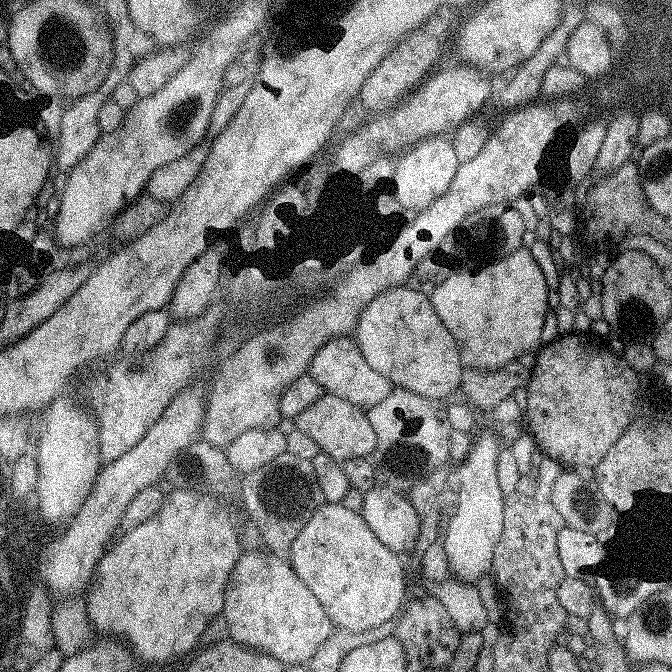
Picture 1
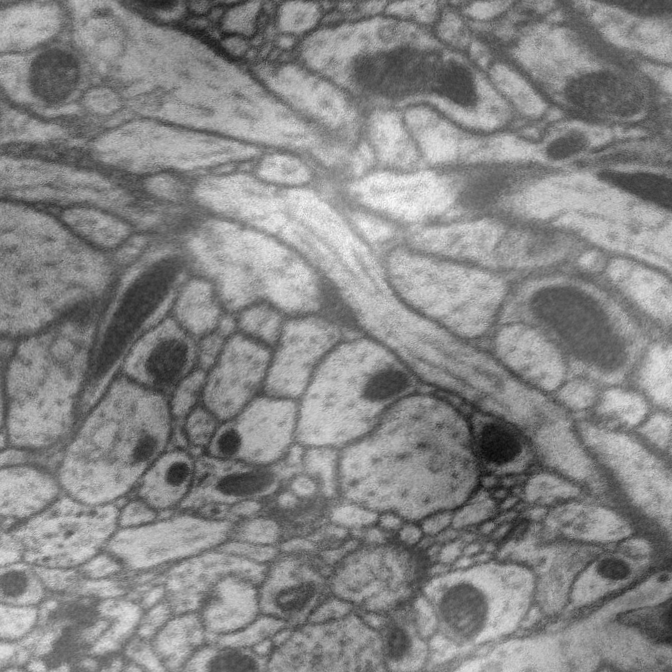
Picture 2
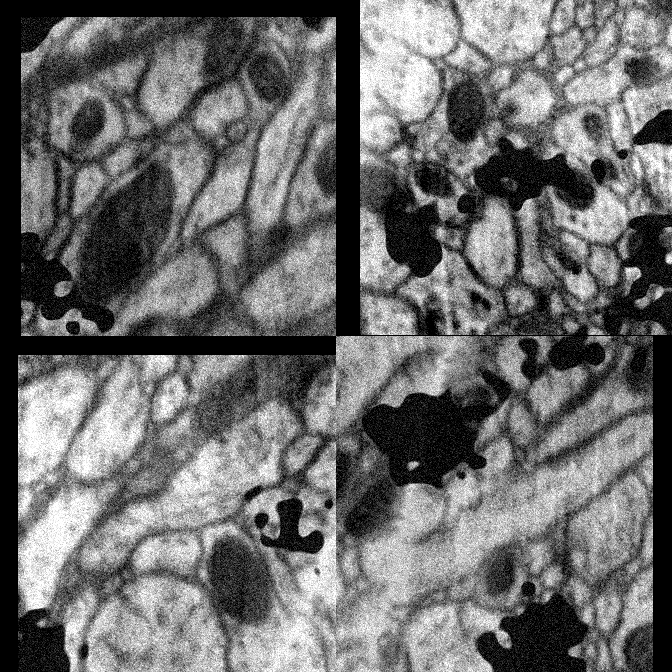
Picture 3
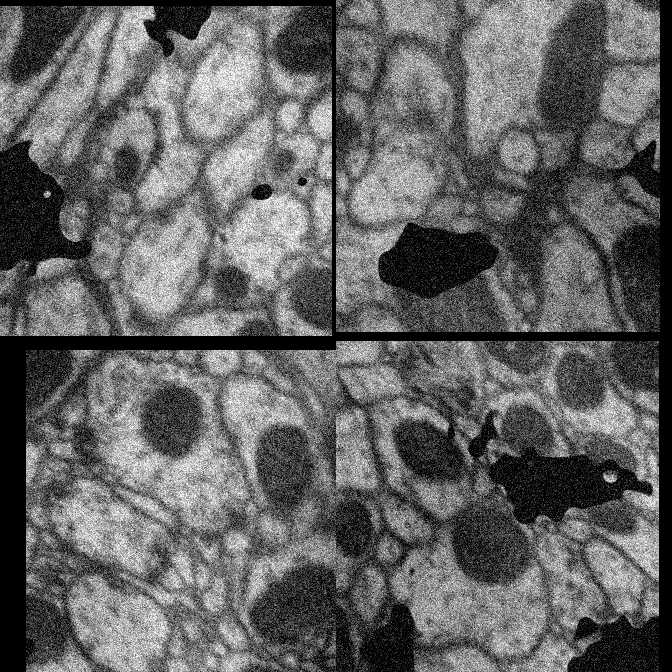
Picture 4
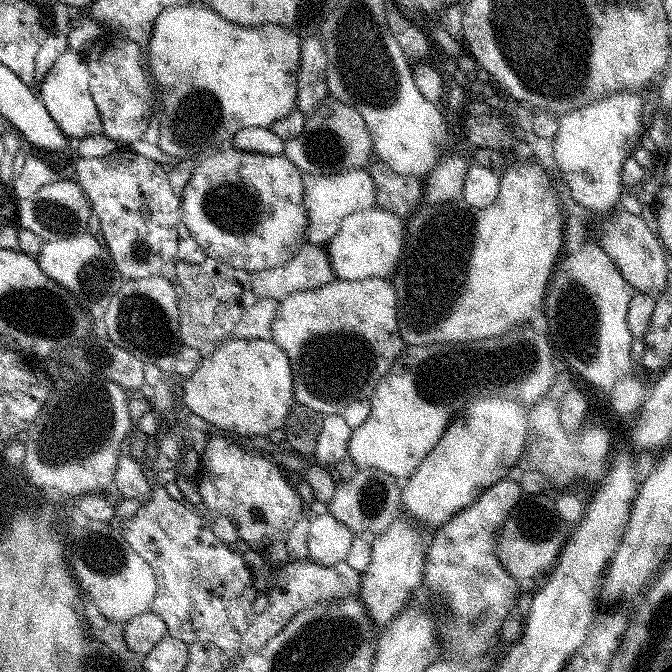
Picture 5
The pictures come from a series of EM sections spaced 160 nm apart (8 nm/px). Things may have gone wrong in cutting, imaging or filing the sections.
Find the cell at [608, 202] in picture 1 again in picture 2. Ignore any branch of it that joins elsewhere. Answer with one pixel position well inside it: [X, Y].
[557, 566]

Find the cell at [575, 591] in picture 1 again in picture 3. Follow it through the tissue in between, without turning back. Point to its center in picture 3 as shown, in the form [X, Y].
[605, 265]

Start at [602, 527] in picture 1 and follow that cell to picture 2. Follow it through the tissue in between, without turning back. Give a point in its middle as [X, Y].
[295, 585]

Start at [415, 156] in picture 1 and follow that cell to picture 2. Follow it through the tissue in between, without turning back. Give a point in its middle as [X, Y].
[522, 351]

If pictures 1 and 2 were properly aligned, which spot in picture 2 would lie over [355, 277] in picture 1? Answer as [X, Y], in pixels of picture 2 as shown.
[411, 332]

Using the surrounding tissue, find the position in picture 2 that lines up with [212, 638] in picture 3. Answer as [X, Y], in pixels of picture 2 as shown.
[16, 306]

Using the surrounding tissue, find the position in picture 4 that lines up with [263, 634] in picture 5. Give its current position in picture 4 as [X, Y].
[78, 391]

